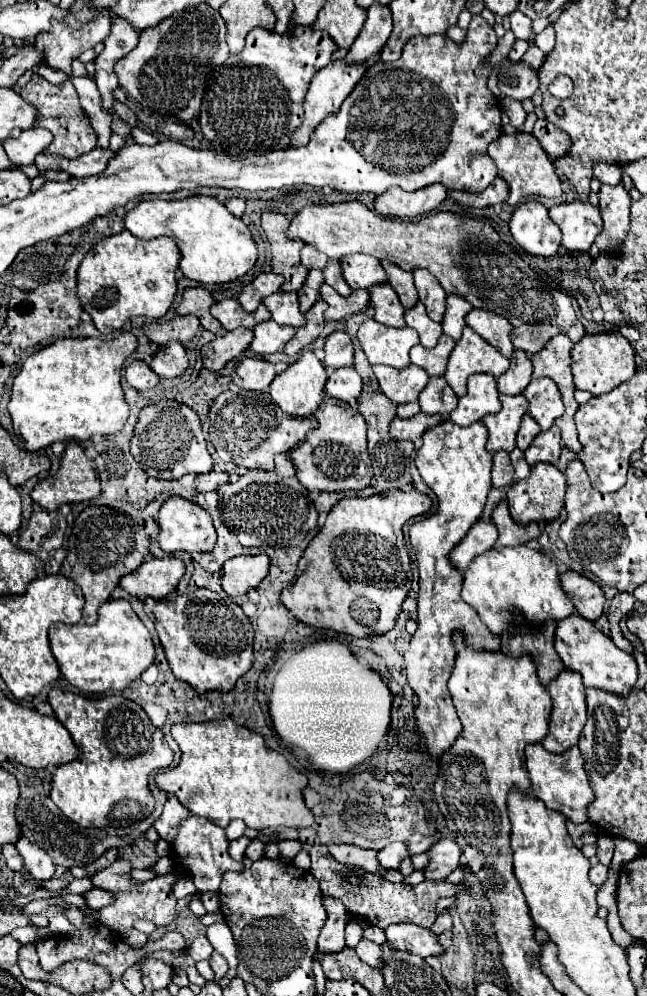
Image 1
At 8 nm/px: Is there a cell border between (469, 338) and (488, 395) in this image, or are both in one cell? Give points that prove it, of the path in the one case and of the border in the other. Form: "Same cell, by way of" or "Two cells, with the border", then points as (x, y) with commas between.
Two cells, with the border (459, 399), (462, 396), (466, 395), (467, 381), (474, 374), (491, 374), (495, 379), (497, 379)

